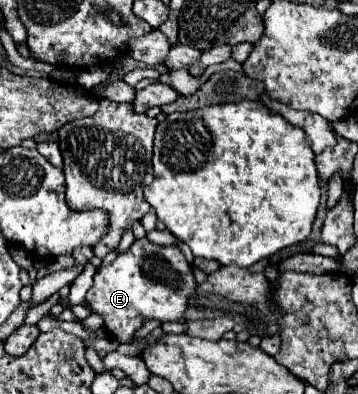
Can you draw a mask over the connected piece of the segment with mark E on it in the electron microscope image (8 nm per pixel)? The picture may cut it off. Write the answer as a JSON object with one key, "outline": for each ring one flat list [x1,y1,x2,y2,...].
{"outline":[[141,239,141,241,135,241,129,247,129,251,125,251,123,255,117,255,117,259,109,267,103,267,95,273,95,283,87,291,85,305,105,319,103,327,113,341,133,343,135,333,151,319,157,319,161,323,181,321,185,315,185,309,189,307,189,297,195,291,197,291,197,281,193,277,193,267,185,261,185,257,177,245,167,245,167,247,163,245,161,247,161,245,149,243,147,239]]}

